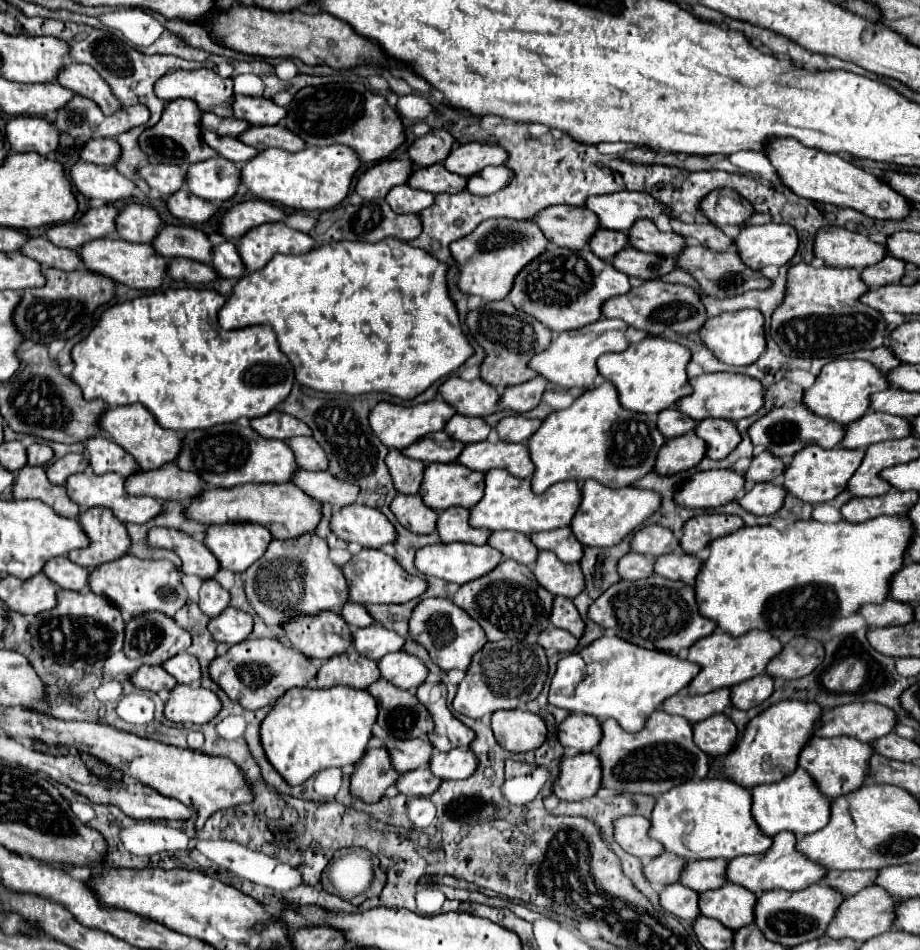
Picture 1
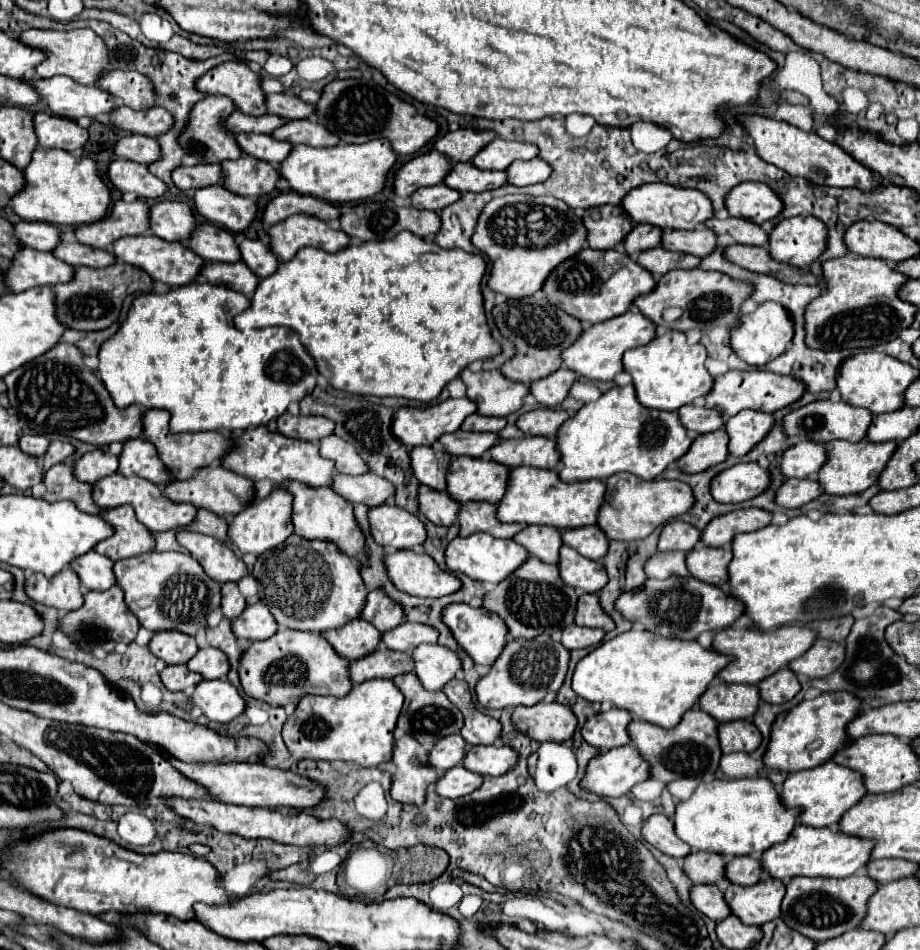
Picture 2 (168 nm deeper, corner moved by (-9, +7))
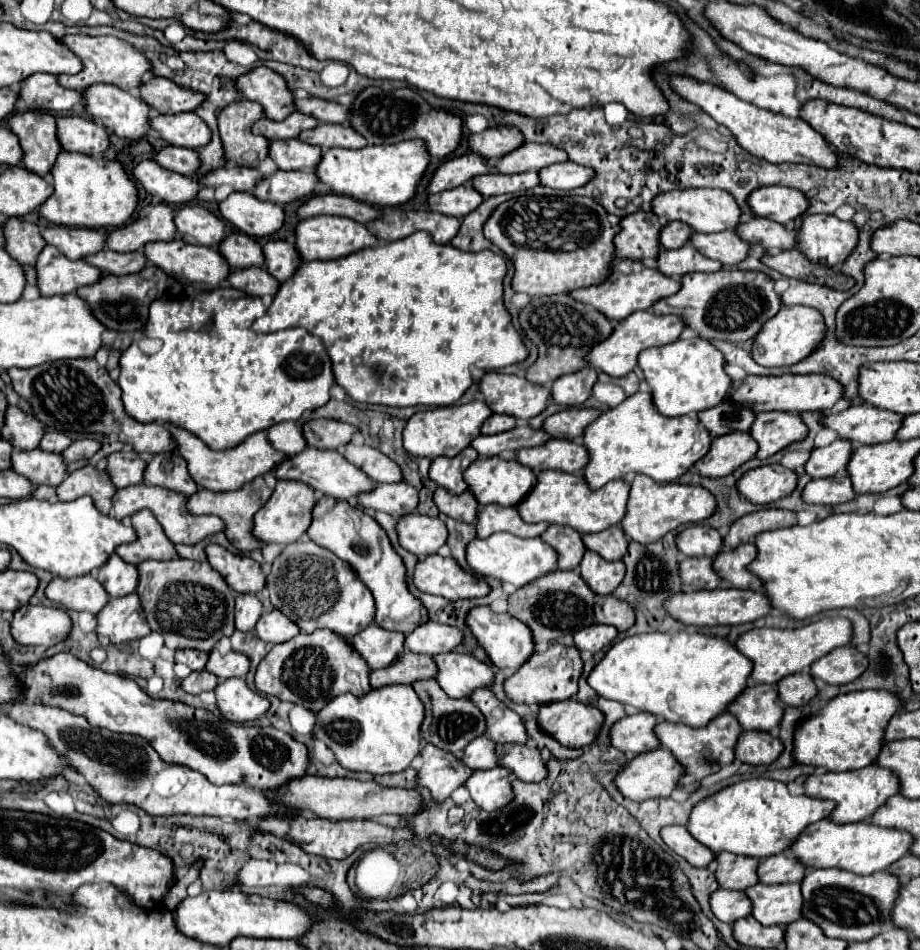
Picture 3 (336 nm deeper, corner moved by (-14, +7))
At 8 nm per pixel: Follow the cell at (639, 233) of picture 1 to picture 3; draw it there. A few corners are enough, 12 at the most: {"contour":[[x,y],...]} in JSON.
{"contour":[[734,230],[694,232],[690,244],[706,258],[738,264],[748,244]]}

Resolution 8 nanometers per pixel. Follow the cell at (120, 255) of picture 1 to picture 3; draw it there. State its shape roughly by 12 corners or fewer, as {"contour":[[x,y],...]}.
{"contour":[[148,242],[148,262],[172,278],[216,288],[230,266],[216,248]]}

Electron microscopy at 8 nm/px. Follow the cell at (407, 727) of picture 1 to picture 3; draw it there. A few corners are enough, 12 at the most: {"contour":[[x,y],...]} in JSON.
{"contour":[[434,678],[412,688],[424,702],[424,742],[460,756],[484,734],[470,700]]}

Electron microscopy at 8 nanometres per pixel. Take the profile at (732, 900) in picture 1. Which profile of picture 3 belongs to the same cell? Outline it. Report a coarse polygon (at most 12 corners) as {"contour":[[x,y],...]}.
{"contour":[[800,884],[746,888],[752,916],[762,926],[798,920]]}

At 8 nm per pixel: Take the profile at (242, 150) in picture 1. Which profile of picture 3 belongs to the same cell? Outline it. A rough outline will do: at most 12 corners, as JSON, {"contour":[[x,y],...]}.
{"contour":[[270,140],[280,170],[314,170],[322,150],[300,140]]}

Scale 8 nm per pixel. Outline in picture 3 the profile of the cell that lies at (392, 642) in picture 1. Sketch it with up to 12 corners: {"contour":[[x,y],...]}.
{"contour":[[424,622],[404,638],[404,648],[422,654],[450,652],[462,632]]}

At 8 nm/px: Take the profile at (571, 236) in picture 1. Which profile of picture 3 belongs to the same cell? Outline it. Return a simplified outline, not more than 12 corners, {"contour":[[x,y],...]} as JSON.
{"contour":[[658,216],[620,220],[616,258],[658,256]]}

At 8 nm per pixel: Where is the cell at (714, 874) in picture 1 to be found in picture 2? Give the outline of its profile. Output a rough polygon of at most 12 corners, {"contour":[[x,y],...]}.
{"contour":[[759,858],[729,860],[729,882],[753,886],[763,878]]}

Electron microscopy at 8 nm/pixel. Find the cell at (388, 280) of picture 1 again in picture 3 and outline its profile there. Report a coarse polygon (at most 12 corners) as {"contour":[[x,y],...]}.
{"contour":[[414,232],[302,262],[306,328],[356,402],[450,406],[528,356],[506,260]]}

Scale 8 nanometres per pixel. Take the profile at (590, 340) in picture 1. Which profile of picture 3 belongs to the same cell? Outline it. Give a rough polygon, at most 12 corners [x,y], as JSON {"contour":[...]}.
{"contour":[[634,312],[586,362],[608,376],[634,370],[642,350],[674,342],[682,318]]}

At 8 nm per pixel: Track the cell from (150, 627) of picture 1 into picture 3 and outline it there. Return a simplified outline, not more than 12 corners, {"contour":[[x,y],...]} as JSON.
{"contour":[[192,648],[176,650],[176,662],[202,670],[208,654]]}

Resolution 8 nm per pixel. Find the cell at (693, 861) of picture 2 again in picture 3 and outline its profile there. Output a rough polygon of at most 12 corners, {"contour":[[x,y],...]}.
{"contour":[[716,854],[720,888],[746,890],[758,884],[758,858]]}

